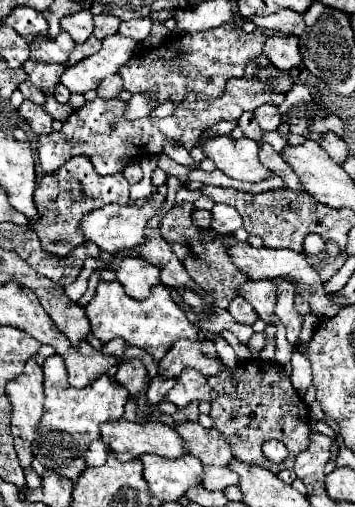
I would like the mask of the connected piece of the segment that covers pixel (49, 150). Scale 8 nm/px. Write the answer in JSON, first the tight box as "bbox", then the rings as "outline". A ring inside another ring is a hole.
{"bbox":[37,76,283,176],"outline":[[[251,76],[229,78],[227,88],[219,98],[205,100],[205,98],[199,98],[197,92],[189,92],[185,96],[185,100],[177,104],[177,108],[171,116],[167,116],[167,118],[149,116],[149,118],[141,118],[141,120],[127,120],[125,118],[127,102],[123,102],[119,98],[113,98],[113,100],[95,98],[93,102],[87,102],[83,108],[75,110],[63,122],[63,128],[59,132],[51,132],[51,134],[39,138],[39,146],[37,146],[39,162],[45,172],[53,172],[53,170],[59,170],[59,166],[63,166],[63,162],[67,162],[67,158],[83,154],[83,156],[91,158],[97,174],[107,176],[107,174],[121,172],[125,168],[123,160],[141,158],[143,154],[147,154],[147,156],[161,154],[163,146],[169,140],[175,140],[175,142],[183,144],[187,150],[191,150],[199,142],[199,134],[205,128],[211,128],[213,124],[217,124],[221,120],[237,120],[245,110],[253,112],[267,102],[269,104],[283,102],[283,94],[275,94],[273,90],[264,88],[267,86],[263,82],[253,79]]]}

